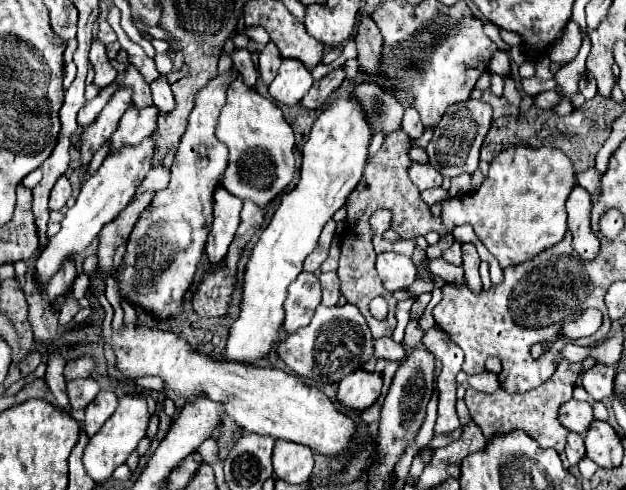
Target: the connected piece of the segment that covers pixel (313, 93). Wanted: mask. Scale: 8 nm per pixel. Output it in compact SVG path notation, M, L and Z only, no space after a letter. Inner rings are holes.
M339 66L339 68L333 68L327 76L323 76L321 80L317 80L313 84L313 88L309 90L309 94L301 100L307 108L311 110L317 110L317 108L323 108L331 94L339 88L339 84L345 80L345 66Z

